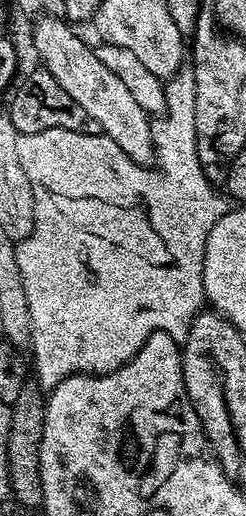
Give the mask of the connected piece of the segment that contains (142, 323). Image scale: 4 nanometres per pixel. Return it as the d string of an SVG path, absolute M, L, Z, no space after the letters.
M183 68L165 83L166 113L162 123L156 126L156 168L131 163L130 158L107 134L101 132L83 132L82 130L65 130L48 128L44 132L19 134L16 149L20 151L20 164L30 177L32 196L34 197L34 227L27 238L17 243L20 276L24 276L24 292L28 292L28 312L32 312L34 336L32 339L32 366L38 369L36 379L43 390L49 392L73 374L107 374L110 370L120 368L152 336L152 332L168 332L178 343L185 343L192 320L201 314L206 302L204 292L204 248L208 244L208 232L224 216L228 202L221 193L217 194L215 183L204 176L198 145L196 144L196 80L193 69Z

